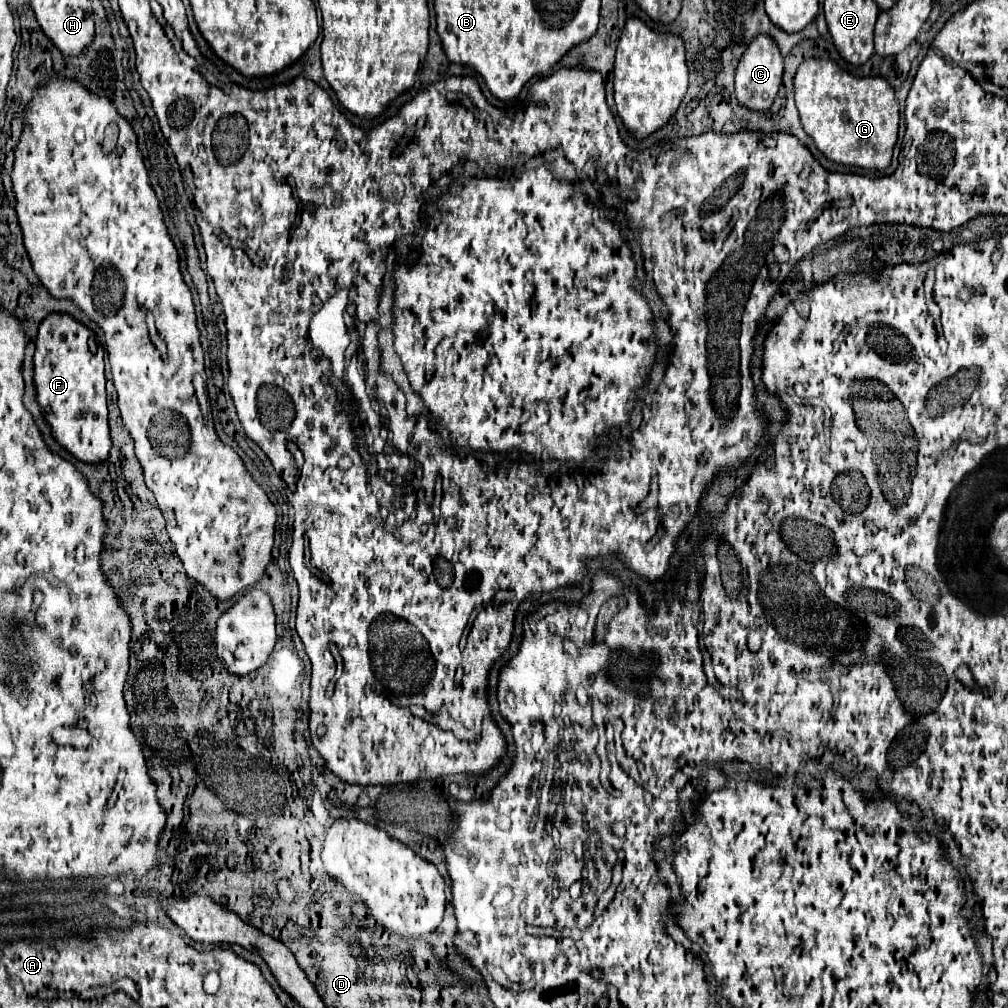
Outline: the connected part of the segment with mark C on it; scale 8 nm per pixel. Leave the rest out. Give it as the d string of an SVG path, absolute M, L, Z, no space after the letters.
M757 36L747 52L743 54L737 72L735 72L735 96L739 100L739 104L743 104L745 108L751 110L767 110L781 86L781 76L783 76L783 58L779 48L775 46L775 42L767 36Z

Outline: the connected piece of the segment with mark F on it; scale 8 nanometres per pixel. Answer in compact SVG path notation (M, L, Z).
M49 314L37 334L35 354L33 354L33 384L37 392L37 404L45 414L45 420L51 428L51 436L77 460L85 464L103 464L109 458L111 436L107 424L107 394L105 394L105 372L103 372L103 350L101 346L93 354L89 350L89 338L93 332L79 324L69 314Z

